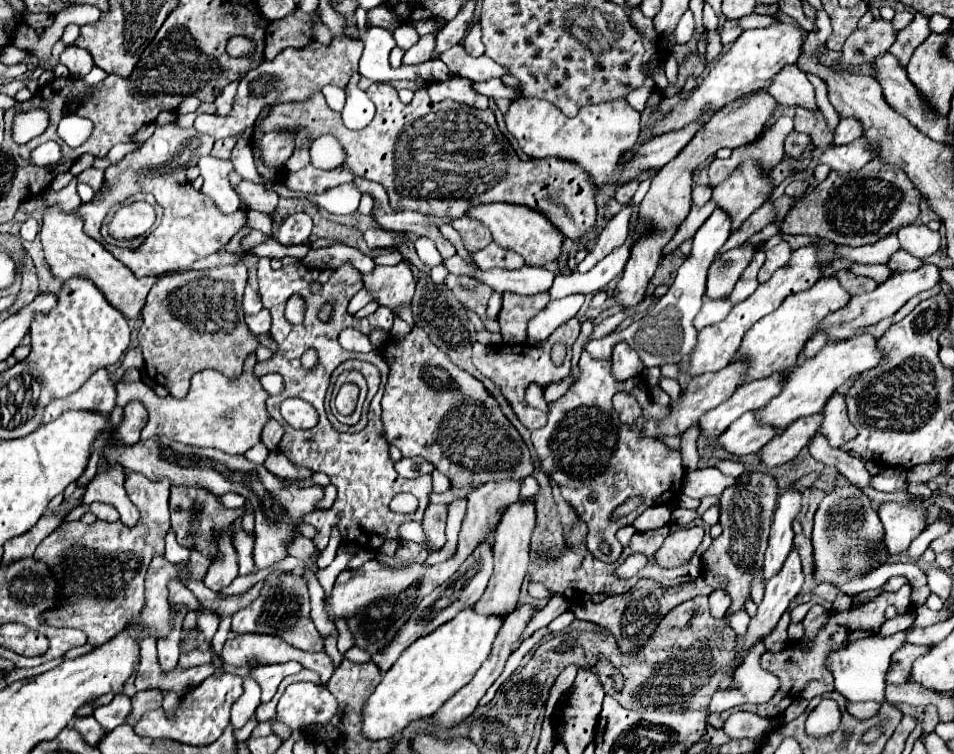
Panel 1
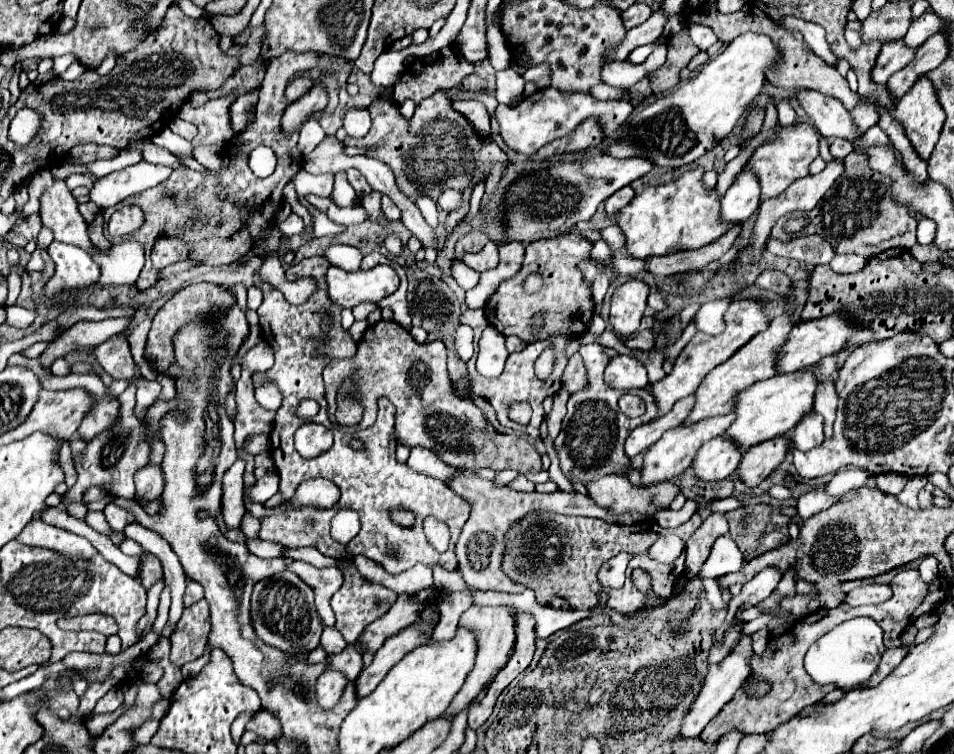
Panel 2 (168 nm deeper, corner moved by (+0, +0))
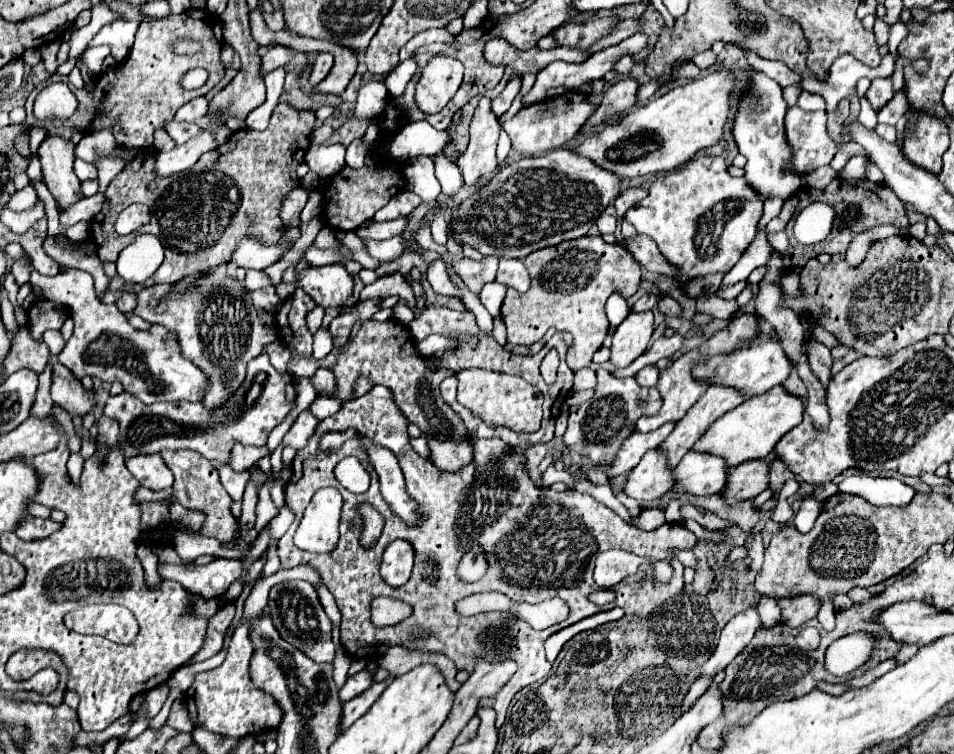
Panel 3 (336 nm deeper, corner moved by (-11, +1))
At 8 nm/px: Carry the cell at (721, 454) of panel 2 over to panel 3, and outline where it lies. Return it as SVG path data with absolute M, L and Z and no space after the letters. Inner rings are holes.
M691 449L675 467L675 489L693 495L713 495L725 489L729 467L723 457Z

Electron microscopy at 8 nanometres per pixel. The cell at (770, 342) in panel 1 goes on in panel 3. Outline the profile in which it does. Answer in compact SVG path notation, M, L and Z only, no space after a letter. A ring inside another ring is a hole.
M711 385L703 397L687 411L687 415L675 425L673 433L661 443L667 451L669 465L677 465L681 457L695 445L699 437L729 409L735 409L745 401L745 393L725 385Z

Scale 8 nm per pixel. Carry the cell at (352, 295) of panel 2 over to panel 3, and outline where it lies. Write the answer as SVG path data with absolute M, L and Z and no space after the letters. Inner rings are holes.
M333 263L333 265L325 265L325 267L309 267L305 271L299 273L299 281L295 283L297 287L301 287L305 293L309 293L317 305L321 307L339 307L343 305L351 295L353 295L353 289L355 289L355 279L351 273L347 273L345 265L341 263Z

